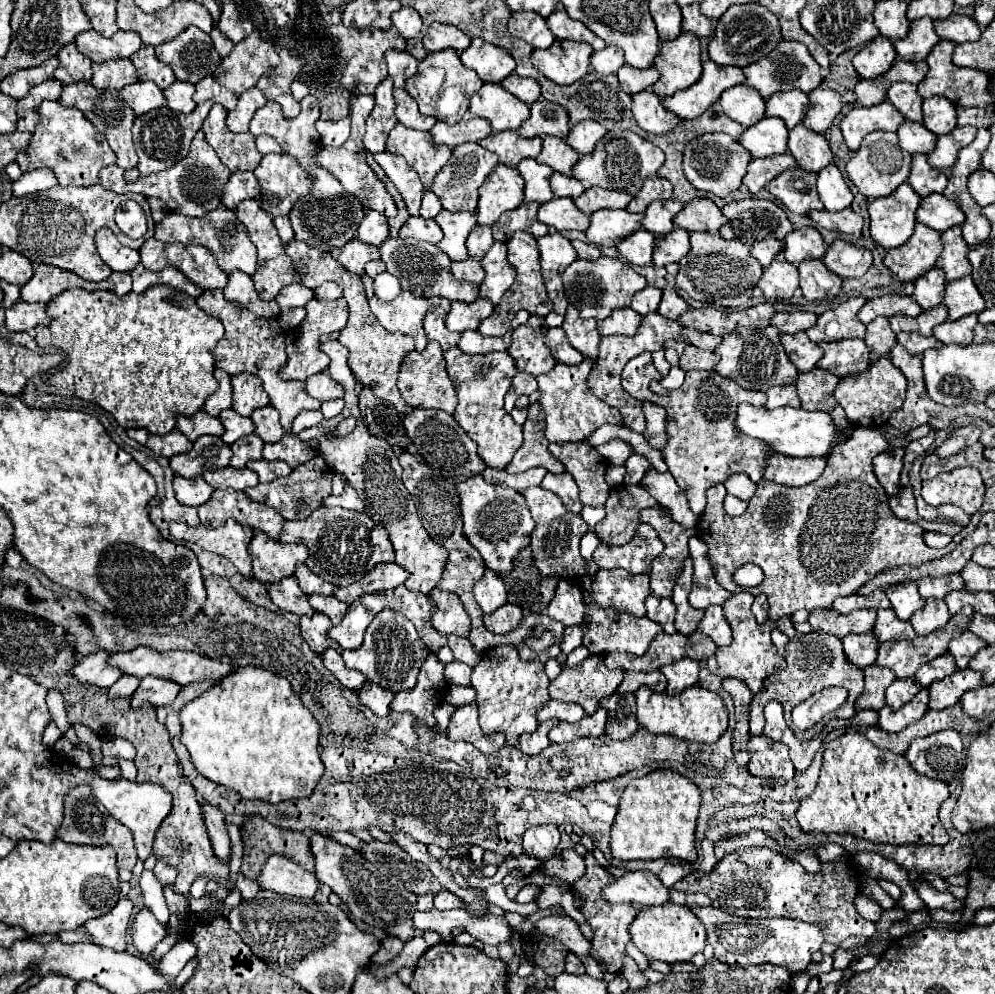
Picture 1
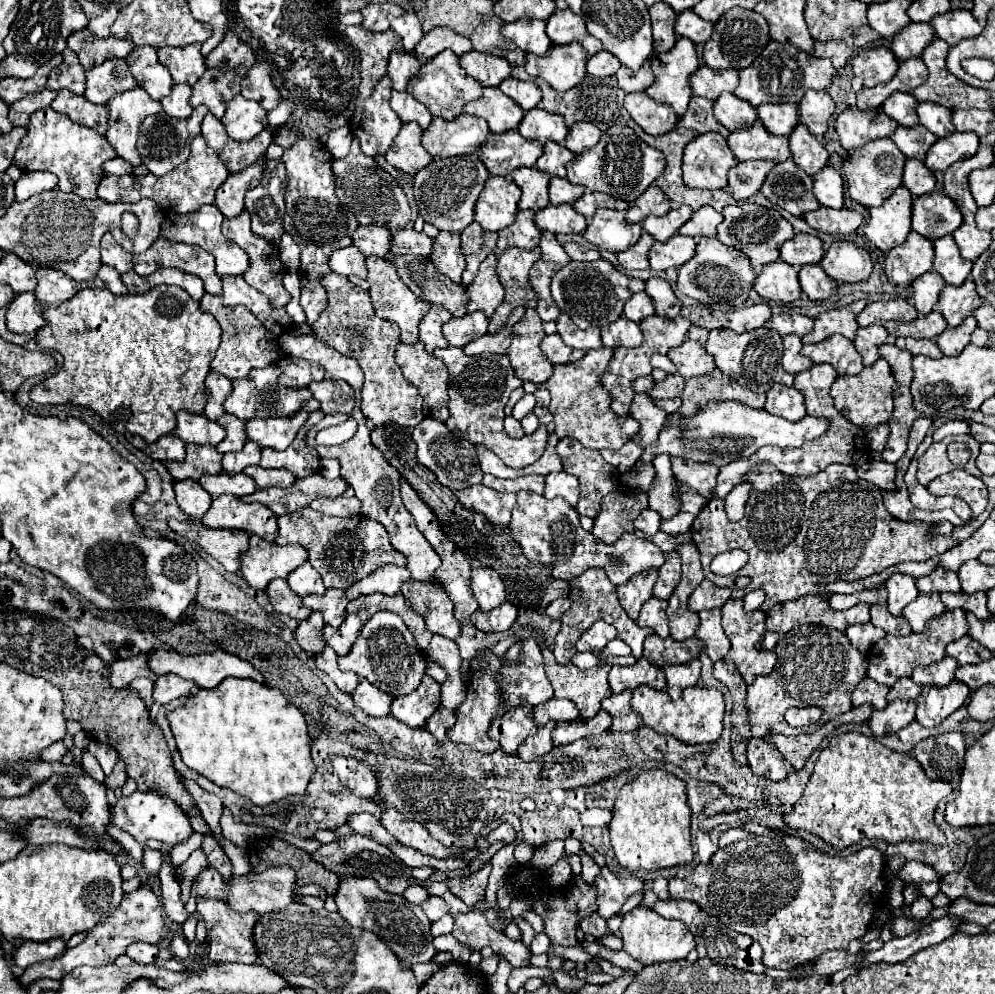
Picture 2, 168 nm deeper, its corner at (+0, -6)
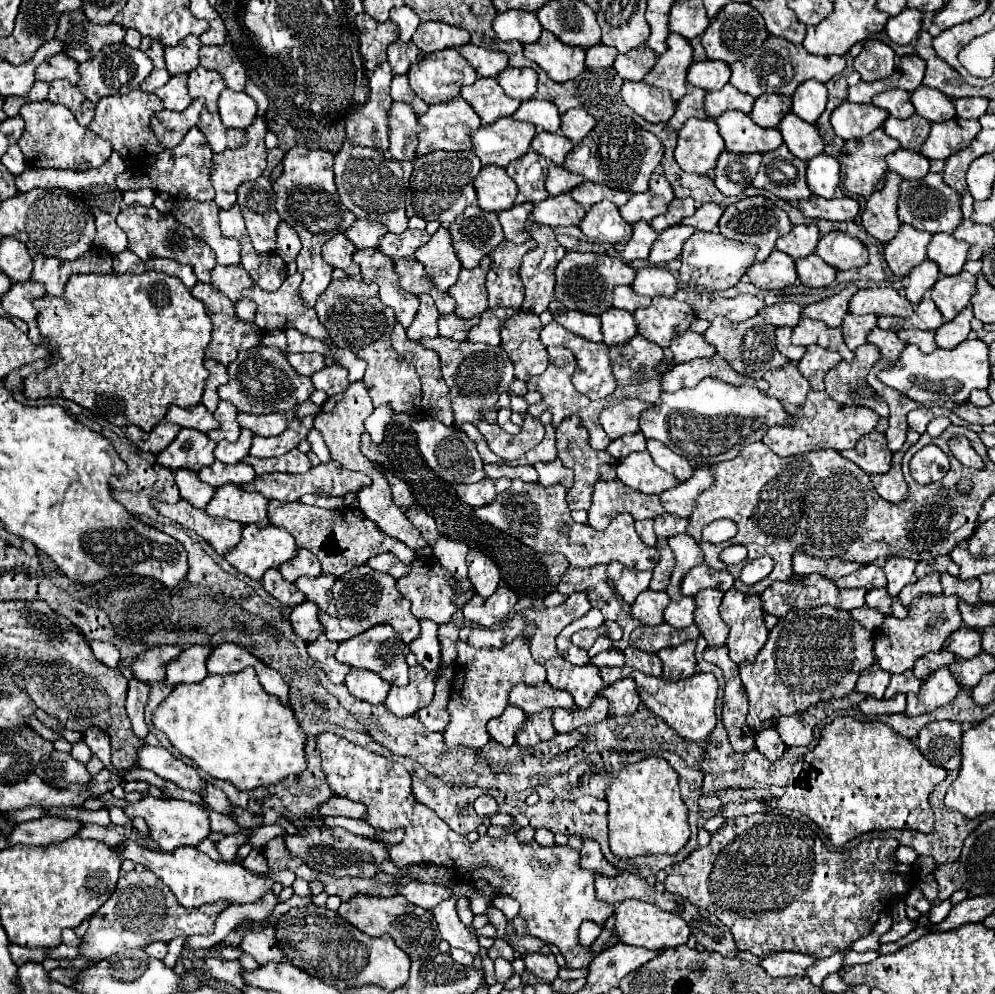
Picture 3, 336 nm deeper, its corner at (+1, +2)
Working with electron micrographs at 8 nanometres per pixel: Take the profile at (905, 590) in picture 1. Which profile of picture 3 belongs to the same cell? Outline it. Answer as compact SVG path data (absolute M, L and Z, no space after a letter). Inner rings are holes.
M888 558L886 564L884 564L884 574L888 578L888 584L886 584L886 590L890 592L890 596L898 596L898 592L916 582L916 576L914 576L914 566L916 562L910 560L910 558Z

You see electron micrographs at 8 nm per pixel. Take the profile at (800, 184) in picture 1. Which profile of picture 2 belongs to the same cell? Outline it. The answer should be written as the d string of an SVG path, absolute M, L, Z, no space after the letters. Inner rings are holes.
M793 158L775 164L761 186L761 194L793 216L803 216L821 206L813 196L813 180L793 162Z

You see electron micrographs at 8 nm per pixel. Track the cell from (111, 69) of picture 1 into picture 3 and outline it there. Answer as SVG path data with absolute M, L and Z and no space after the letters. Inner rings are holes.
M120 42L120 44L112 44L112 46L102 48L100 54L96 54L88 62L80 64L78 88L90 102L96 104L102 96L126 94L126 92L138 88L140 82L150 74L150 70L152 70L152 62L146 58L146 54L142 54L140 50L134 50L128 44Z

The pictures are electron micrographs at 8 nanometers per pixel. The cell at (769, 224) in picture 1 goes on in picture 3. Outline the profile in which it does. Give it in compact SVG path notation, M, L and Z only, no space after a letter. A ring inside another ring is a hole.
M748 196L748 198L738 200L736 204L730 204L724 210L724 214L718 222L718 228L720 228L720 234L724 234L726 238L756 244L758 246L758 260L762 262L776 248L776 240L792 230L792 224L790 224L788 214L782 208L778 208L770 198L766 198L766 196Z

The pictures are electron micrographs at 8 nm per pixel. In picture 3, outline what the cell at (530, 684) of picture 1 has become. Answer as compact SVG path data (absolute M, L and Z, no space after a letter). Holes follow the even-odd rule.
M508 706L502 716L494 718L488 722L488 734L500 742L502 746L512 746L514 744L514 736L518 730L524 728L526 722L526 714L518 708L518 706Z

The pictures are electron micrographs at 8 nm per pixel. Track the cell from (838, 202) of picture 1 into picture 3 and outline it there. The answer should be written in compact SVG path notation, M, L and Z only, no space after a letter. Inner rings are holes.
M818 154L808 162L806 180L812 194L822 198L834 198L840 184L840 164L828 154Z

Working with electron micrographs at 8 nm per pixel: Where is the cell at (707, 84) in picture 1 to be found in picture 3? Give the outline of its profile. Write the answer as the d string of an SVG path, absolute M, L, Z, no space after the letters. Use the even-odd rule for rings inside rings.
M694 62L688 68L688 82L702 90L720 90L730 80L730 66L722 62Z

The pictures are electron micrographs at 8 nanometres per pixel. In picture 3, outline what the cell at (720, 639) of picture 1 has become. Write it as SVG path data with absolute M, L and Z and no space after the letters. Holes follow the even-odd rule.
M704 590L694 596L694 602L696 602L694 624L700 628L708 646L724 646L728 636L728 628L718 614L722 596L724 594L720 590Z

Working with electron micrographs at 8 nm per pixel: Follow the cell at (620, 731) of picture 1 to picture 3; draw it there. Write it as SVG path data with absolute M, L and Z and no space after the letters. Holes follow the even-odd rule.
M634 678L618 680L610 686L606 686L600 694L610 702L610 716L634 714L640 706L640 696L636 692Z

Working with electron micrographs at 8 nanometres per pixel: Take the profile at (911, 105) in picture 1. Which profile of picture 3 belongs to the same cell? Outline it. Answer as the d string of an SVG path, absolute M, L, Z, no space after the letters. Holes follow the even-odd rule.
M892 88L892 90L886 90L878 96L874 96L872 104L888 110L890 116L894 116L894 118L910 118L914 114L910 94L906 90L900 90L900 88Z

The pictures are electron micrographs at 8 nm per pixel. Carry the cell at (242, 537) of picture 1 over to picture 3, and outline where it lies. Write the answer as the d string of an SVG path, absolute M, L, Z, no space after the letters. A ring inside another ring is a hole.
M154 500L154 508L162 516L170 518L172 522L176 522L188 530L194 530L220 556L224 556L228 550L232 550L238 544L242 528L244 528L244 524L228 520L228 518L210 518L204 510L192 508L184 500L180 500L178 504L162 504L162 502Z

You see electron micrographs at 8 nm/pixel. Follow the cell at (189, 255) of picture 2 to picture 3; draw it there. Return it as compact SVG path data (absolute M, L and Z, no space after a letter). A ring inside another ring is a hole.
M128 206L118 214L118 226L128 236L128 250L134 252L142 262L152 258L168 258L178 264L190 264L200 282L210 282L210 272L216 266L214 252L208 248L206 242L198 240L190 228L184 228L182 224L178 224L170 212L164 214L156 208Z

